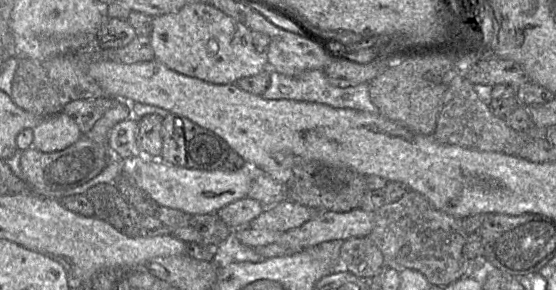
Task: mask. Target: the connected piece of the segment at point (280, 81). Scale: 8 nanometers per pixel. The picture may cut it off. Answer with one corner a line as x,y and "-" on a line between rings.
313,69
304,71
295,76
288,76
277,71
270,70
270,83
267,89
261,94
261,97
272,100
295,100
307,101
326,104
334,108
350,108
361,111
368,111
377,113
378,109
373,104
369,95
369,84
360,83
358,85
351,85
340,87
332,84
330,79
322,69

